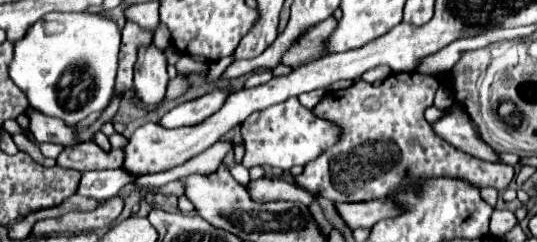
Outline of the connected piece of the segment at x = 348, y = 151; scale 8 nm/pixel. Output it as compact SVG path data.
M404 72L388 76L378 86L358 82L346 90L328 92L314 108L314 114L336 124L340 128L340 140L316 160L308 162L304 172L294 176L294 184L334 202L384 198L400 190L400 186L414 188L430 178L458 178L476 188L508 188L514 178L512 166L492 166L492 162L480 162L452 148L426 122L424 110L432 106L438 86L428 74Z

